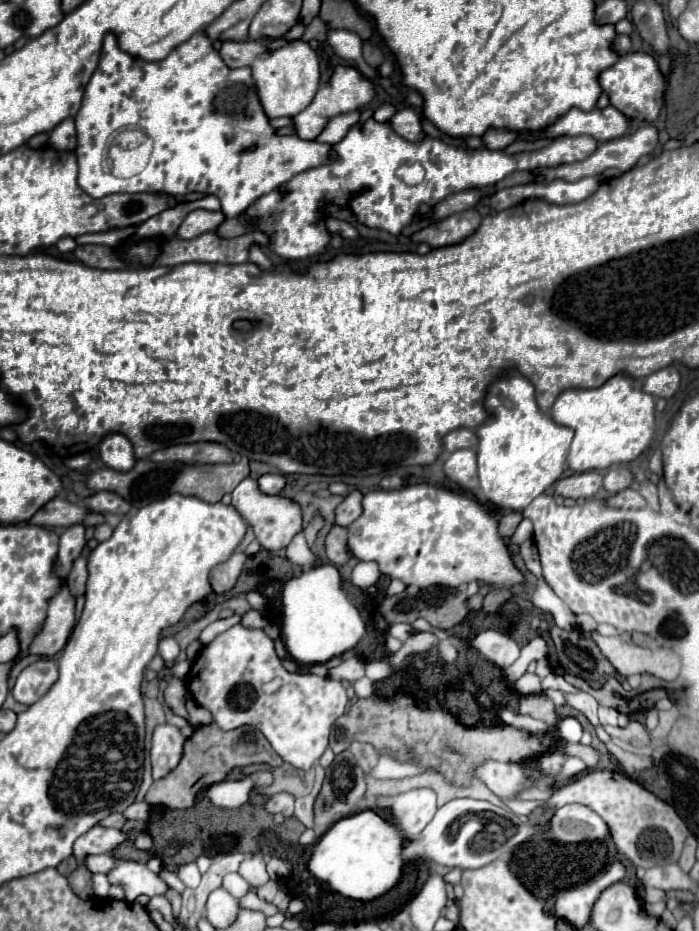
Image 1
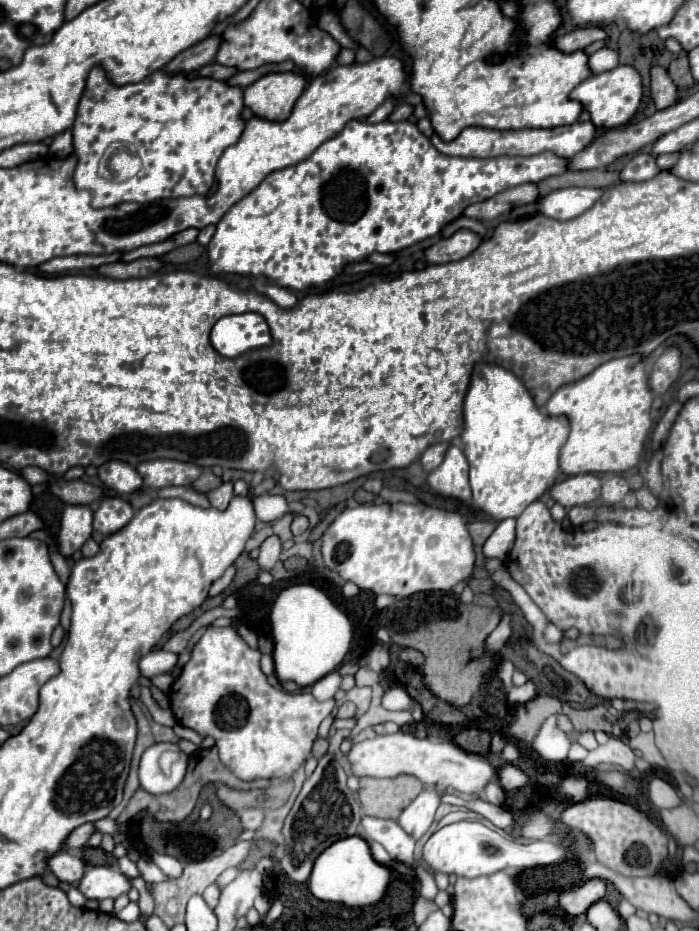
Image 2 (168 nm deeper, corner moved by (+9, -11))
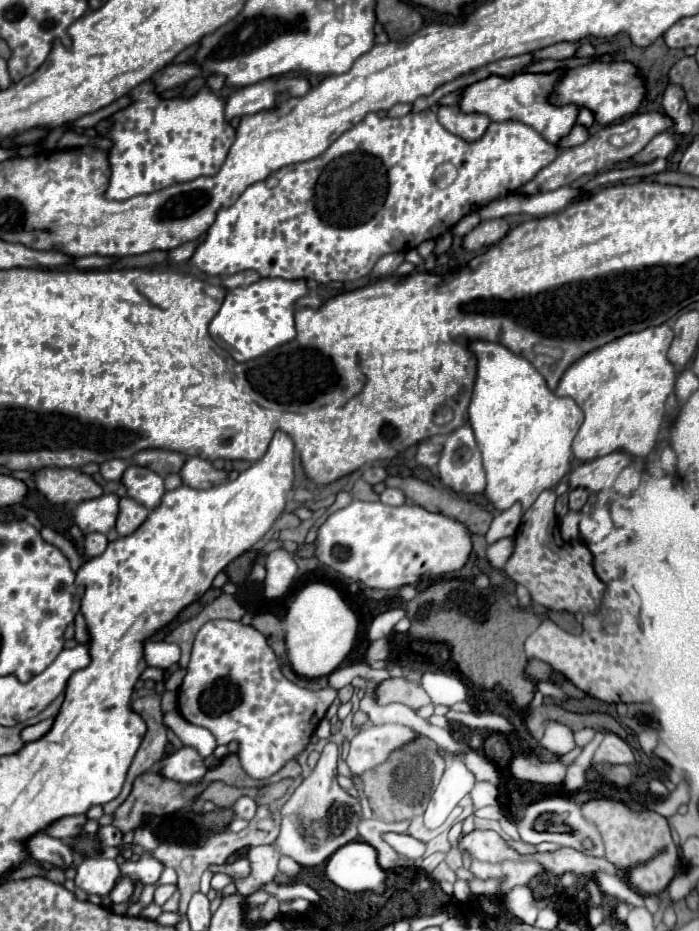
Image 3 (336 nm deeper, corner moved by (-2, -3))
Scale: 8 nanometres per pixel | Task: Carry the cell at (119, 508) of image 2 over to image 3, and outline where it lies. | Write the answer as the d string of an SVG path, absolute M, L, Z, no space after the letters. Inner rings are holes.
M120 486L116 494L120 498L120 512L118 512L118 520L116 520L116 530L120 536L128 536L146 520L148 512L142 504L136 504L136 500L132 500L126 494L124 486Z

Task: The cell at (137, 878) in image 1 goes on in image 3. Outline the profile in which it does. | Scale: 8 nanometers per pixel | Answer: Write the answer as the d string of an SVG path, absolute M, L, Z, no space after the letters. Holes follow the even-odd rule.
M86 858L76 868L76 886L86 894L106 896L120 878L120 866L116 860L108 858Z

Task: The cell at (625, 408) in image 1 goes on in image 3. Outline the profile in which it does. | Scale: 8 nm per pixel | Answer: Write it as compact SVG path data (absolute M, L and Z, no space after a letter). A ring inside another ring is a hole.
M666 324L656 328L646 328L642 332L622 336L598 350L592 350L564 372L556 388L556 396L572 398L584 412L584 422L572 444L572 452L578 460L588 462L594 460L596 456L606 456L608 452L616 452L616 448L624 448L624 452L628 452L634 458L638 456L644 458L650 454L664 420L664 402L672 394L676 380L674 366L666 358L670 344L672 344L672 330Z

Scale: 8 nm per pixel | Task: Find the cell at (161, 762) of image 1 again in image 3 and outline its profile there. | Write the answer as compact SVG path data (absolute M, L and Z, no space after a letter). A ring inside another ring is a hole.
M182 746L180 750L164 756L160 760L160 776L180 782L180 784L192 784L202 780L202 776L206 774L206 764L202 760L202 756L198 754L196 748L192 746Z

